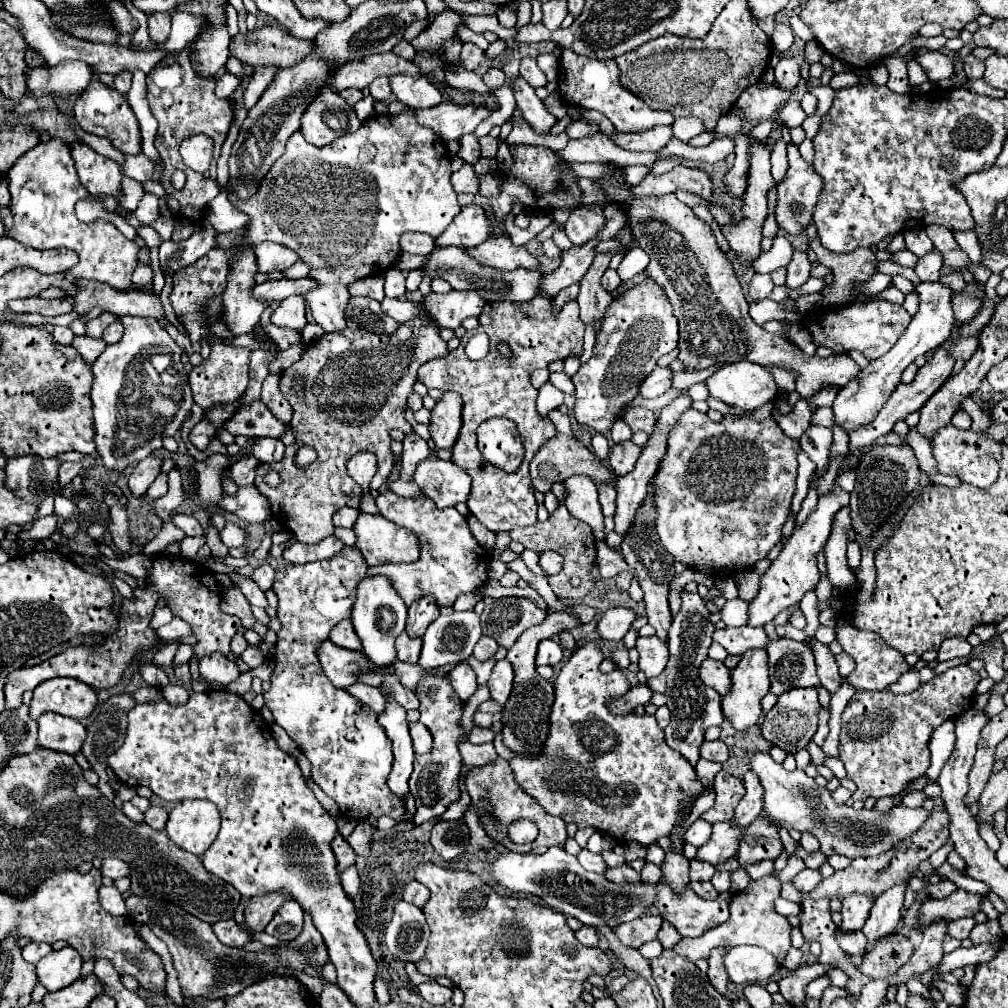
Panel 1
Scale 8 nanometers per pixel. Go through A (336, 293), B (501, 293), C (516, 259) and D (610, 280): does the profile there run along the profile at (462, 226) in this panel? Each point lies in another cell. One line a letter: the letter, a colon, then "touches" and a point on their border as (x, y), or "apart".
A: touches (448, 225)
B: touches (451, 245)
C: touches (479, 244)
D: apart

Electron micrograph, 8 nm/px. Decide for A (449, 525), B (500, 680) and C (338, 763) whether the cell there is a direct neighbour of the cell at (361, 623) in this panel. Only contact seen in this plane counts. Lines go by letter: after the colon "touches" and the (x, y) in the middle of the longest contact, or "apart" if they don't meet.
A: touches (392, 584)
B: apart
C: touches (355, 595)

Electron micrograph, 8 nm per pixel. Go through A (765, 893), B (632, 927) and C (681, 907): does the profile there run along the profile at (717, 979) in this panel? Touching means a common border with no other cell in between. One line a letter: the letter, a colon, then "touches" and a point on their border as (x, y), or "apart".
A: touches (716, 947)
B: apart
C: apart

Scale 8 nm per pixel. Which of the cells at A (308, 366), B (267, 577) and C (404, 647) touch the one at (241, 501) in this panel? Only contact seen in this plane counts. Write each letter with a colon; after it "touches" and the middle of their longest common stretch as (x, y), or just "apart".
A: touches (265, 497)
B: apart
C: apart

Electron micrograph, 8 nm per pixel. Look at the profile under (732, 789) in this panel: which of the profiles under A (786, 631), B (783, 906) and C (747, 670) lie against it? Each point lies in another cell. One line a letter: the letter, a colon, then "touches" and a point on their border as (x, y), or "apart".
A: apart
B: apart
C: apart

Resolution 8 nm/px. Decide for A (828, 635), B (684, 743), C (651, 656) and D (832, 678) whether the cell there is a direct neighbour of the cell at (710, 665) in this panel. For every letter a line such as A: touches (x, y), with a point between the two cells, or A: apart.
A: apart
B: touches (705, 683)
C: apart
D: apart

